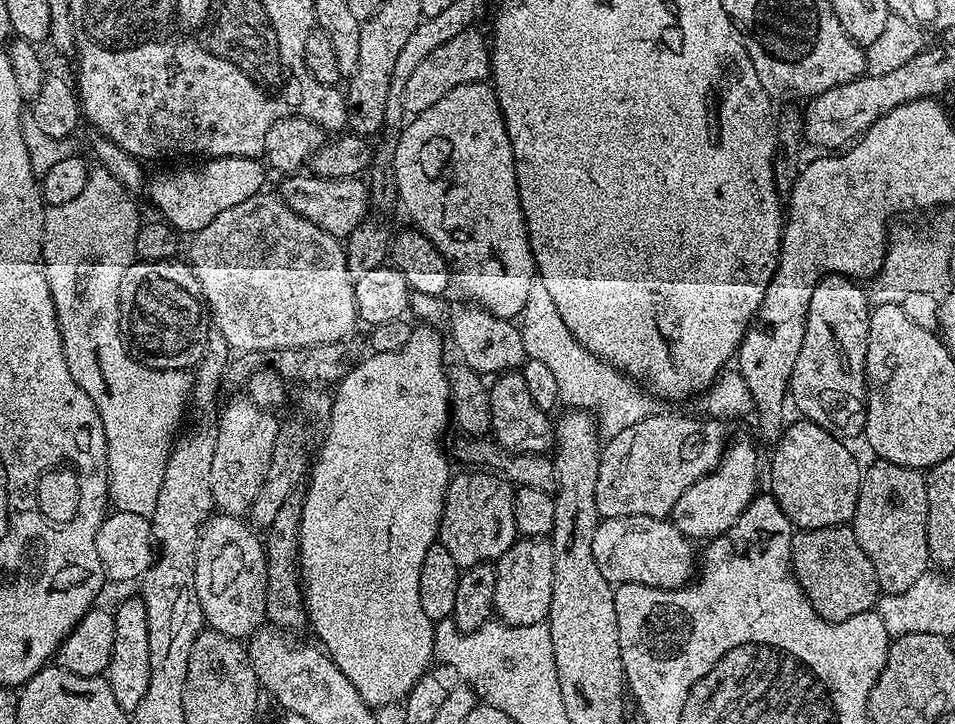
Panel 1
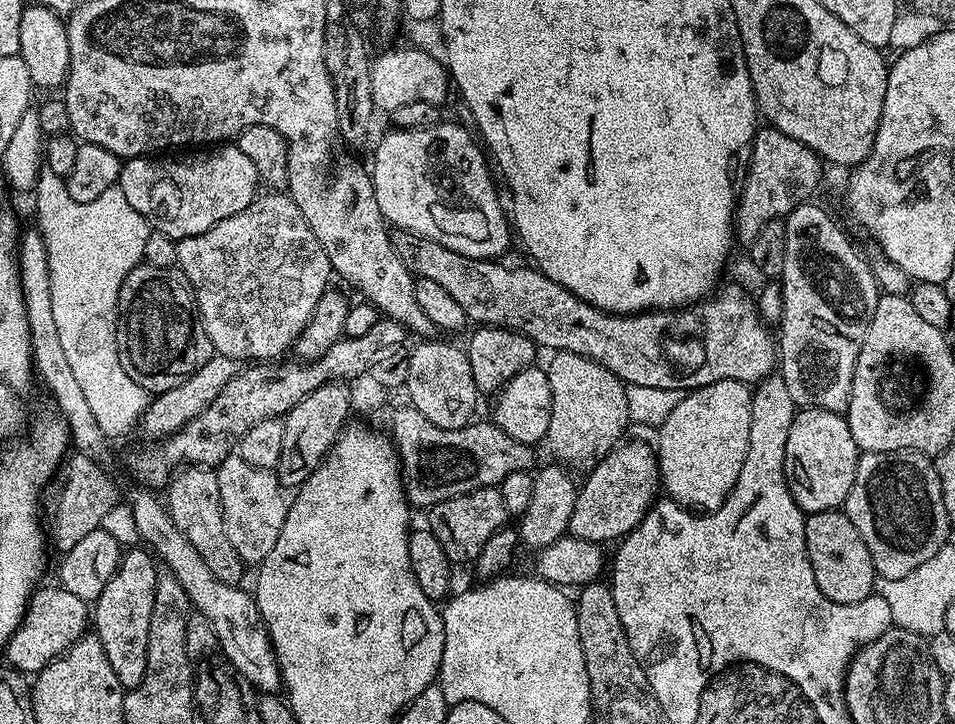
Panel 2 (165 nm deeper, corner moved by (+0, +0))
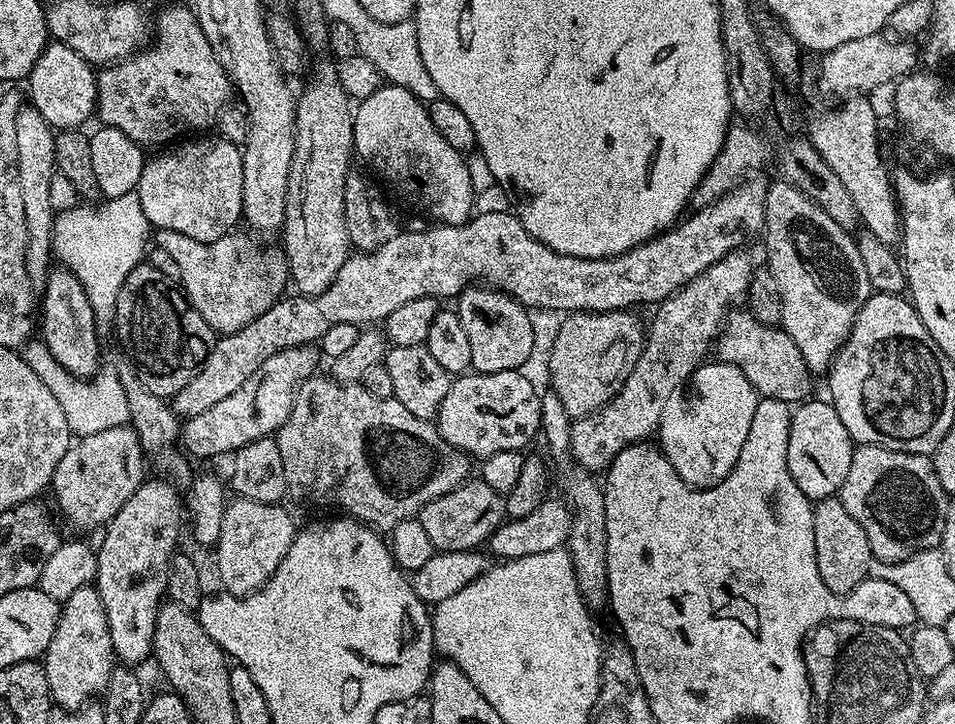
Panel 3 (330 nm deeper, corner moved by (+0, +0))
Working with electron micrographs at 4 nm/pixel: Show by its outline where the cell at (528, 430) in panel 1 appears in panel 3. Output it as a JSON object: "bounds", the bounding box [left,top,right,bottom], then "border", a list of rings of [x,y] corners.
{"bounds":[454,286,536,374],"border":[[[473,286],[464,289],[455,301],[454,310],[460,316],[470,342],[472,372],[494,374],[502,370],[520,370],[536,348],[536,332],[532,329],[529,309],[519,304],[505,292],[495,291],[487,286]]]}

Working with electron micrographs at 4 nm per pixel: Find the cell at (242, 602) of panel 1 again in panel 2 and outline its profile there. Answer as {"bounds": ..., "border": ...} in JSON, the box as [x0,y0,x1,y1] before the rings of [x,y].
{"bounds":[164,466,246,585],"border":[[[206,466],[185,467],[173,475],[164,494],[168,498],[166,499],[168,513],[172,515],[182,534],[186,534],[190,546],[194,546],[194,550],[202,554],[202,562],[210,566],[210,574],[214,574],[216,580],[239,585],[240,575],[246,571],[246,565],[240,559],[238,550],[230,546],[230,538],[226,538],[226,526],[215,471]]]}

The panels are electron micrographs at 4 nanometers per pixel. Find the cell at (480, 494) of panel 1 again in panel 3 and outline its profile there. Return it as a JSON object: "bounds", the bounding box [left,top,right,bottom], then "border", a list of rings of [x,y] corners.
{"bounds":[419,478,505,552],"border":[[[469,478],[457,488],[426,502],[419,517],[436,552],[470,552],[479,549],[505,523],[504,497],[479,478]]]}

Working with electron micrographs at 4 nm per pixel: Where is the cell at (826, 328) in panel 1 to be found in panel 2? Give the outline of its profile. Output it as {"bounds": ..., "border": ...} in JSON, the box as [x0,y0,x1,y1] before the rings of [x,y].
{"bounds":[778,202,881,414],"border":[[[805,202],[796,207],[793,212],[786,217],[786,262],[782,273],[782,283],[780,293],[782,294],[782,318],[778,322],[780,336],[778,332],[778,375],[786,382],[786,390],[790,390],[790,398],[794,398],[797,409],[801,408],[821,408],[841,414],[848,411],[848,399],[852,389],[852,379],[854,378],[854,366],[858,362],[858,350],[862,350],[862,342],[866,338],[866,330],[874,318],[874,310],[878,306],[881,298],[881,291],[876,286],[876,279],[872,273],[871,263],[860,257],[858,249],[852,245],[852,240],[828,217],[828,212],[824,208],[819,208],[813,202]]]}

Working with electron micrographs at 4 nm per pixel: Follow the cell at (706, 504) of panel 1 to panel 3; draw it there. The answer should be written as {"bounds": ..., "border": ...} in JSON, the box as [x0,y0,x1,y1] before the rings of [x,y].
{"bounds":[658,363,758,489],"border":[[[701,363],[692,371],[687,390],[666,402],[658,429],[658,447],[670,466],[674,466],[678,478],[690,488],[699,489],[713,488],[730,474],[738,462],[738,454],[742,454],[742,446],[746,446],[758,401],[758,393],[738,366],[708,363]]]}

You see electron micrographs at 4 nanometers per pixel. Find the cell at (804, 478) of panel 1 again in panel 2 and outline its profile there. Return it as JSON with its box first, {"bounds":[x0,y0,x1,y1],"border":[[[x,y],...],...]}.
{"bounds":[786,408,861,514],"border":[[[801,408],[797,411],[786,438],[786,482],[794,502],[805,514],[839,509],[854,486],[856,464],[861,449],[850,434],[847,419],[841,413],[821,408]]]}

